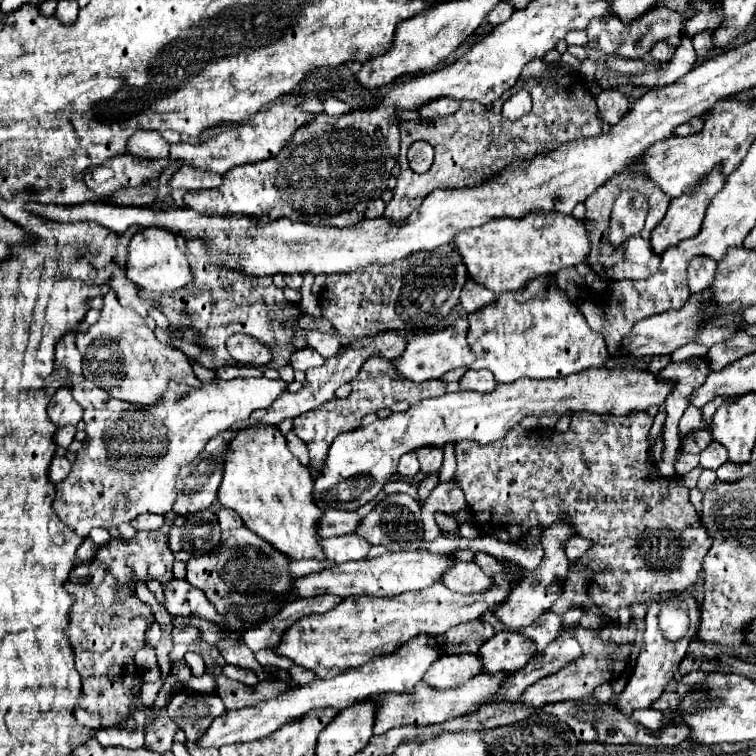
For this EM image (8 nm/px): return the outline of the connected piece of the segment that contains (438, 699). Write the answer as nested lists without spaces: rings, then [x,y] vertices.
[[[478,674],[470,678],[468,682],[450,688],[450,690],[434,690],[428,688],[428,684],[420,682],[416,684],[414,692],[410,694],[380,694],[380,696],[368,696],[368,700],[376,706],[376,718],[374,718],[374,734],[380,736],[396,726],[428,726],[428,724],[440,724],[446,720],[452,720],[456,716],[472,714],[480,708],[480,704],[496,692],[496,688],[502,686],[502,682],[508,676],[484,676]]]

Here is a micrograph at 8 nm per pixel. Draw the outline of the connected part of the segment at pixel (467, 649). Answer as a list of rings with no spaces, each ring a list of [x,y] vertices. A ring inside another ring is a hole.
[[[472,620],[468,624],[460,624],[444,634],[438,634],[438,644],[442,646],[444,654],[476,654],[480,644],[494,636],[494,628],[490,624],[482,624]]]

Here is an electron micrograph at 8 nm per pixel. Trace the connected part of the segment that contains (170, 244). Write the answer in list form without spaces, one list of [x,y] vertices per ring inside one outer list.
[[[140,228],[128,244],[126,254],[126,278],[134,282],[142,290],[150,292],[174,292],[180,290],[188,280],[192,280],[192,272],[188,266],[188,258],[178,244],[176,236],[162,228]]]

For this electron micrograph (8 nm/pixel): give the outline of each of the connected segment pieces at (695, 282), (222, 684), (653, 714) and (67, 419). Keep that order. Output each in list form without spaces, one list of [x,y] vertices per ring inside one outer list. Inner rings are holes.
[[[708,258],[692,260],[692,264],[688,266],[690,292],[702,292],[702,290],[710,288],[714,274],[716,274],[716,262],[714,260],[708,260]]]
[[[220,674],[216,678],[214,692],[222,698],[226,710],[236,710],[236,708],[244,708],[248,704],[260,704],[264,700],[270,700],[272,696],[278,696],[280,690],[268,682],[258,682],[252,686],[252,684],[242,684],[242,682],[230,680],[224,674]]]
[[[636,710],[636,712],[632,712],[634,714],[634,720],[638,722],[638,724],[644,724],[646,728],[660,728],[660,726],[664,726],[664,716],[660,714],[660,712],[656,712],[656,710]]]
[[[64,384],[50,400],[48,406],[48,416],[50,420],[54,420],[54,424],[58,424],[60,428],[66,424],[78,424],[82,420],[82,408],[80,404],[72,398],[72,386]]]

